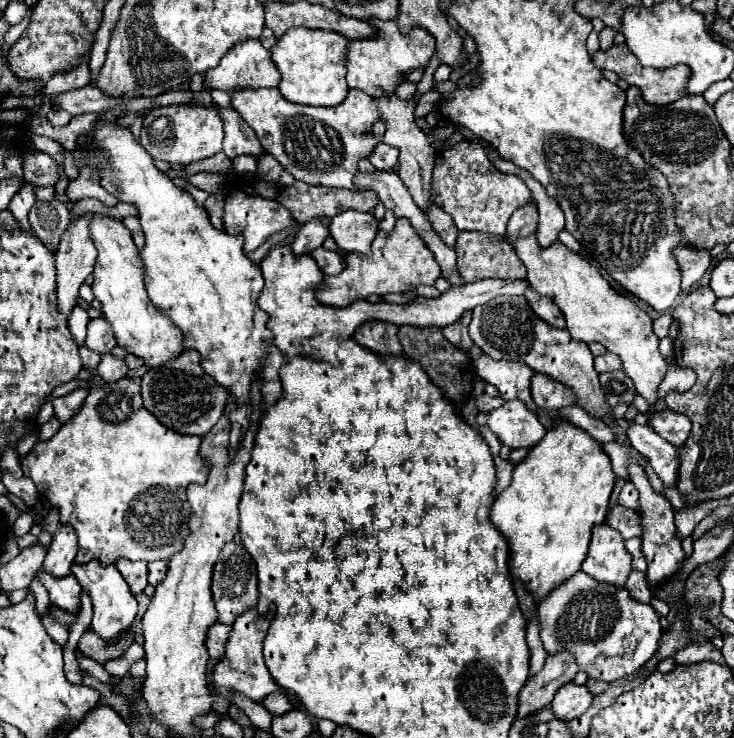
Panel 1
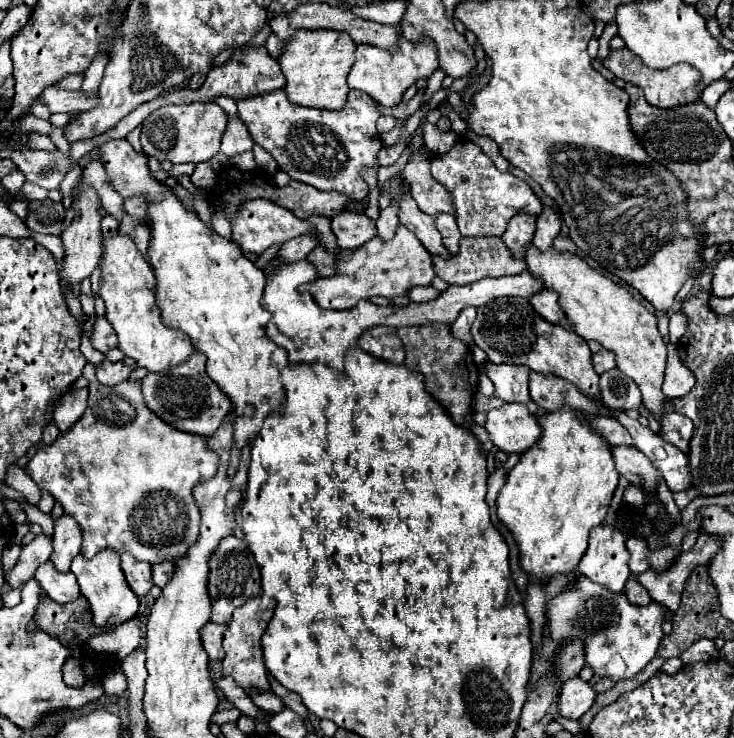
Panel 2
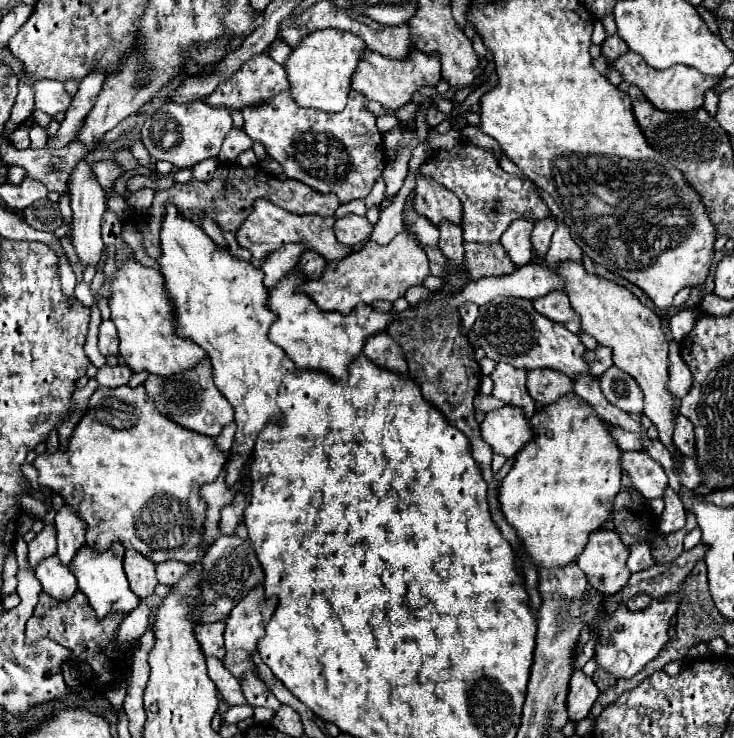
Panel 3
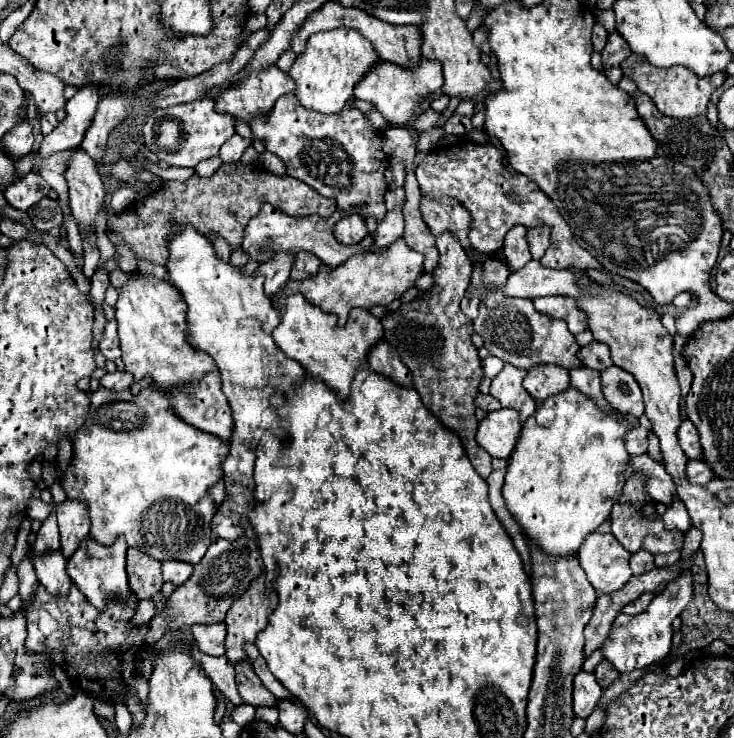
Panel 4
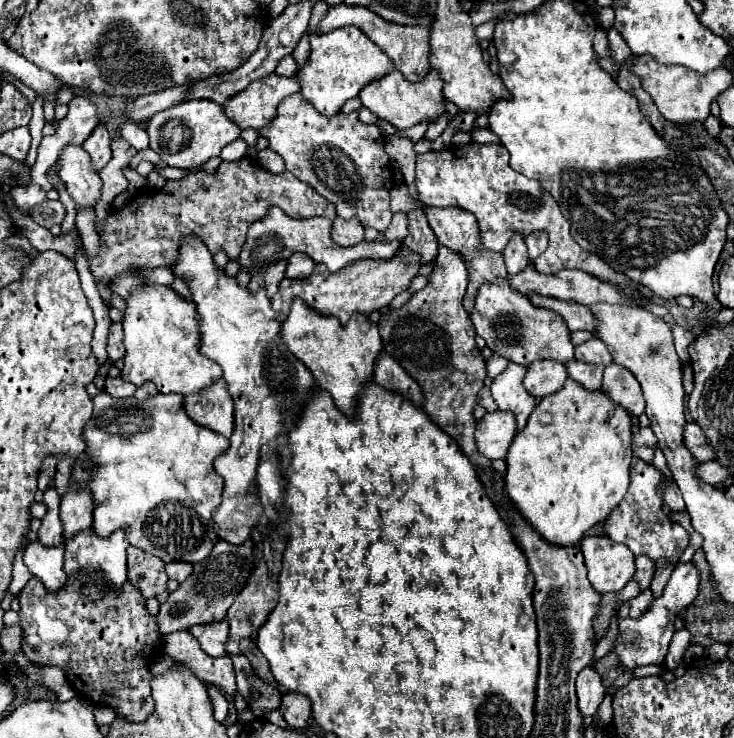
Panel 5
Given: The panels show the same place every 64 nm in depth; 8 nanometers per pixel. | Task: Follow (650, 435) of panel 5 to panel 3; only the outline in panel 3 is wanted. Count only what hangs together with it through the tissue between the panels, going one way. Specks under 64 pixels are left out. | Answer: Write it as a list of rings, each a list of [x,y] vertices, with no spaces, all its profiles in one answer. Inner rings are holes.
[[[618,426],[612,428],[612,434],[618,442],[618,446],[622,450],[644,450],[644,444],[642,444],[642,434],[636,434],[636,432],[628,432],[628,430],[622,430]]]

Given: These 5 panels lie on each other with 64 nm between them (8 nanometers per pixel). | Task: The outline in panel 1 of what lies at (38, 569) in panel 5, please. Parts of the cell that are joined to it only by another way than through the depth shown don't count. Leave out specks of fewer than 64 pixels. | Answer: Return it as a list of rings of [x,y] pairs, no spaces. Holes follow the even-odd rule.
[[[40,568],[38,578],[46,586],[52,604],[64,608],[66,612],[78,612],[80,610],[80,584],[72,574],[62,576],[62,578],[54,578],[52,574],[44,572],[44,568]]]

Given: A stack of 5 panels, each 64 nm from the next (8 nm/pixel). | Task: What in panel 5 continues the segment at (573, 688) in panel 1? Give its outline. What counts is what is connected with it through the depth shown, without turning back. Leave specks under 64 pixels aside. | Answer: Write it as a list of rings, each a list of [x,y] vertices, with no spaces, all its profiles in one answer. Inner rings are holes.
[[[586,666],[576,680],[576,694],[578,694],[578,708],[584,716],[594,716],[598,712],[600,702],[604,700],[604,686],[600,682],[598,672],[594,666]]]

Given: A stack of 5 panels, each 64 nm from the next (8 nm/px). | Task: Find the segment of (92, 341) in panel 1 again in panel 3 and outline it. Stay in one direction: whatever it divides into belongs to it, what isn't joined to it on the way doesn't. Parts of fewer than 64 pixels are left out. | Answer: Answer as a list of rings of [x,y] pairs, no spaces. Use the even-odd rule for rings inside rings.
[[[104,320],[100,324],[100,352],[104,356],[118,356],[118,332],[112,320]]]

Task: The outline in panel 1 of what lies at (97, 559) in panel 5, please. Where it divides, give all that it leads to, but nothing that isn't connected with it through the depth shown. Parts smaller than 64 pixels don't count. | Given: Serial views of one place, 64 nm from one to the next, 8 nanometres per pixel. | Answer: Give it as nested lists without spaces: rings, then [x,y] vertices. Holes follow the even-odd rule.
[[[92,560],[88,564],[72,564],[72,574],[80,582],[82,590],[90,596],[92,608],[94,608],[94,618],[92,618],[92,630],[98,632],[104,640],[112,640],[120,636],[124,630],[128,630],[134,622],[134,616],[138,612],[138,602],[134,594],[130,592],[126,580],[122,574],[116,570],[114,564],[102,566],[100,560]]]

